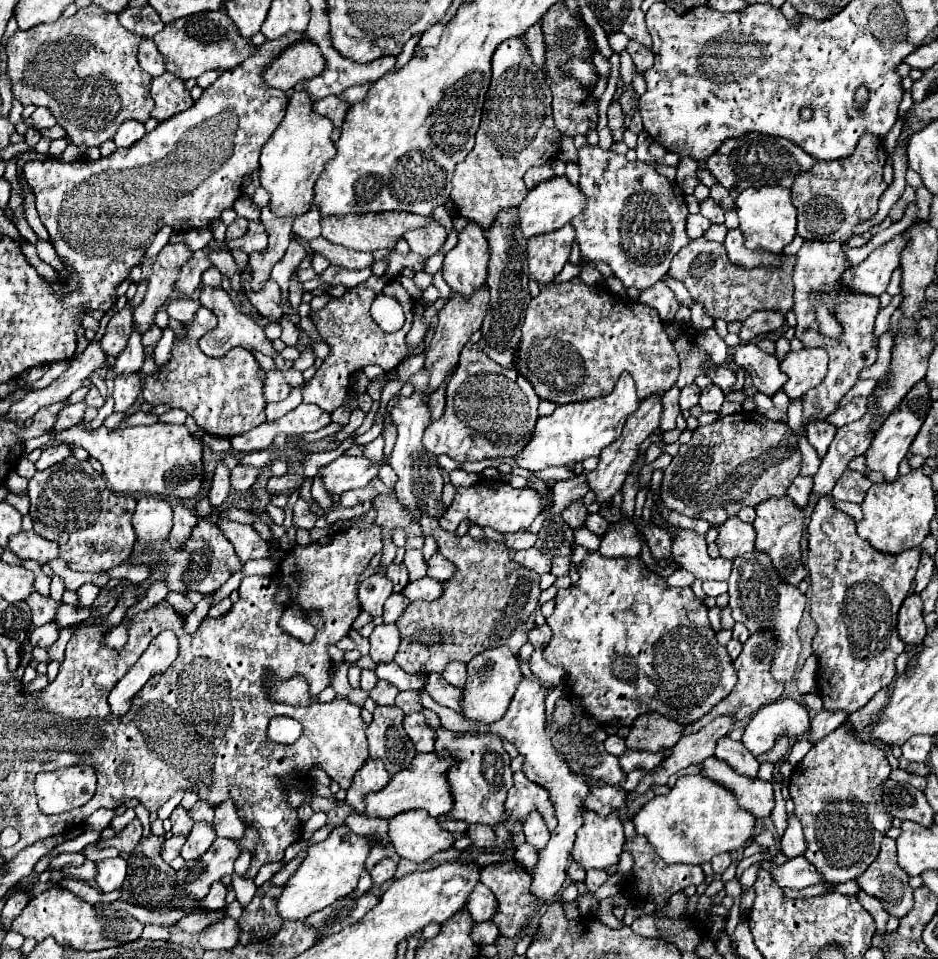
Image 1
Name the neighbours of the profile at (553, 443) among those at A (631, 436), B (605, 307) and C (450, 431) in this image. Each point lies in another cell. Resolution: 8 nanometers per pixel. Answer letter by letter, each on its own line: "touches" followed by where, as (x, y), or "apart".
A: touches (621, 429)
B: touches (610, 392)
C: touches (528, 438)

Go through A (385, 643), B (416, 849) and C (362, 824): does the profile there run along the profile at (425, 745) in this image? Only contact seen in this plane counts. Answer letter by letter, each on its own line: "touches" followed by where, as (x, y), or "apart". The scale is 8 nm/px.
A: apart
B: apart
C: apart

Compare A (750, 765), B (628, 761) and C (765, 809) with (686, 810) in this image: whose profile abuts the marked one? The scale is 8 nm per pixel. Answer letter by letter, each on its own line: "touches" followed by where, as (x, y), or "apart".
A: apart
B: apart
C: touches (731, 792)

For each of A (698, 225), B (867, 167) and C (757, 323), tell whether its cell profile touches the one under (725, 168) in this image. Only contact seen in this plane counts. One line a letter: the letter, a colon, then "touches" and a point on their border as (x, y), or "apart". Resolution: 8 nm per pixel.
A: apart
B: touches (802, 173)
C: apart

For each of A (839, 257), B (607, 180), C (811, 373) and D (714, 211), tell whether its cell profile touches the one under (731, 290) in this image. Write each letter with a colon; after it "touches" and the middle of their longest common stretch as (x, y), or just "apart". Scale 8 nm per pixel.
A: touches (793, 282)
B: touches (675, 256)
C: apart
D: apart

